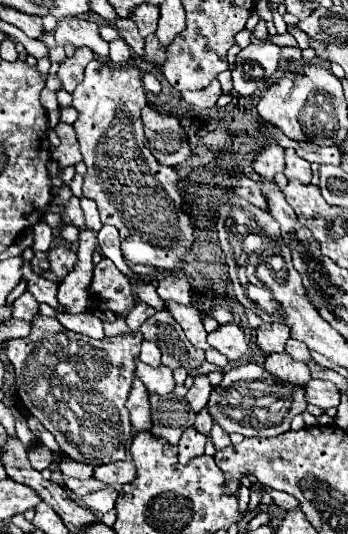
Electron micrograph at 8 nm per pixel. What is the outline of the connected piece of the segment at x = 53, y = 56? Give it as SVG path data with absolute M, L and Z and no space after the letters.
M65 17L57 23L53 31L57 45L49 51L50 62L59 62L65 59L65 43L73 43L75 47L89 47L97 57L105 59L109 55L109 43L99 35L99 25L81 17Z

